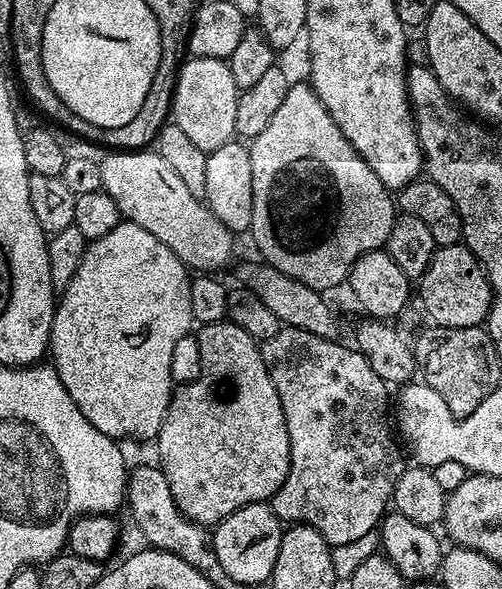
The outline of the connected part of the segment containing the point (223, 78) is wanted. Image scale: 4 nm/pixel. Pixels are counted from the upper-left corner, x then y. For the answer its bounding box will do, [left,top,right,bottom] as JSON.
[172,56,240,154]

